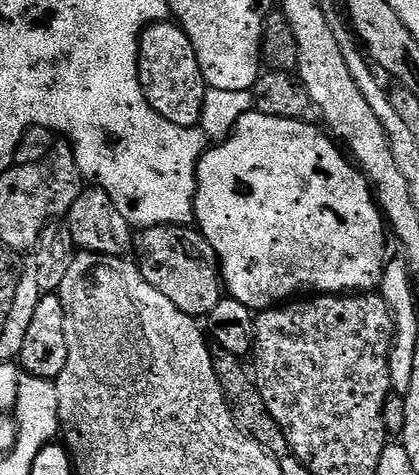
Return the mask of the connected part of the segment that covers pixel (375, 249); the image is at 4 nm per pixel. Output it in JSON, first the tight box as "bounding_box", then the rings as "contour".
{"bounding_box":[195,110,386,310],"contour":[[[255,110],[242,113],[235,128],[227,135],[227,139],[209,147],[196,166],[195,227],[200,235],[206,238],[206,242],[210,242],[214,254],[220,260],[220,275],[227,295],[231,299],[242,302],[242,306],[253,310],[271,308],[297,294],[368,294],[379,289],[384,279],[386,221],[380,214],[372,189],[359,168],[338,147],[337,141],[327,131],[319,127],[316,129],[314,125],[308,123],[307,119],[270,118]]]}

